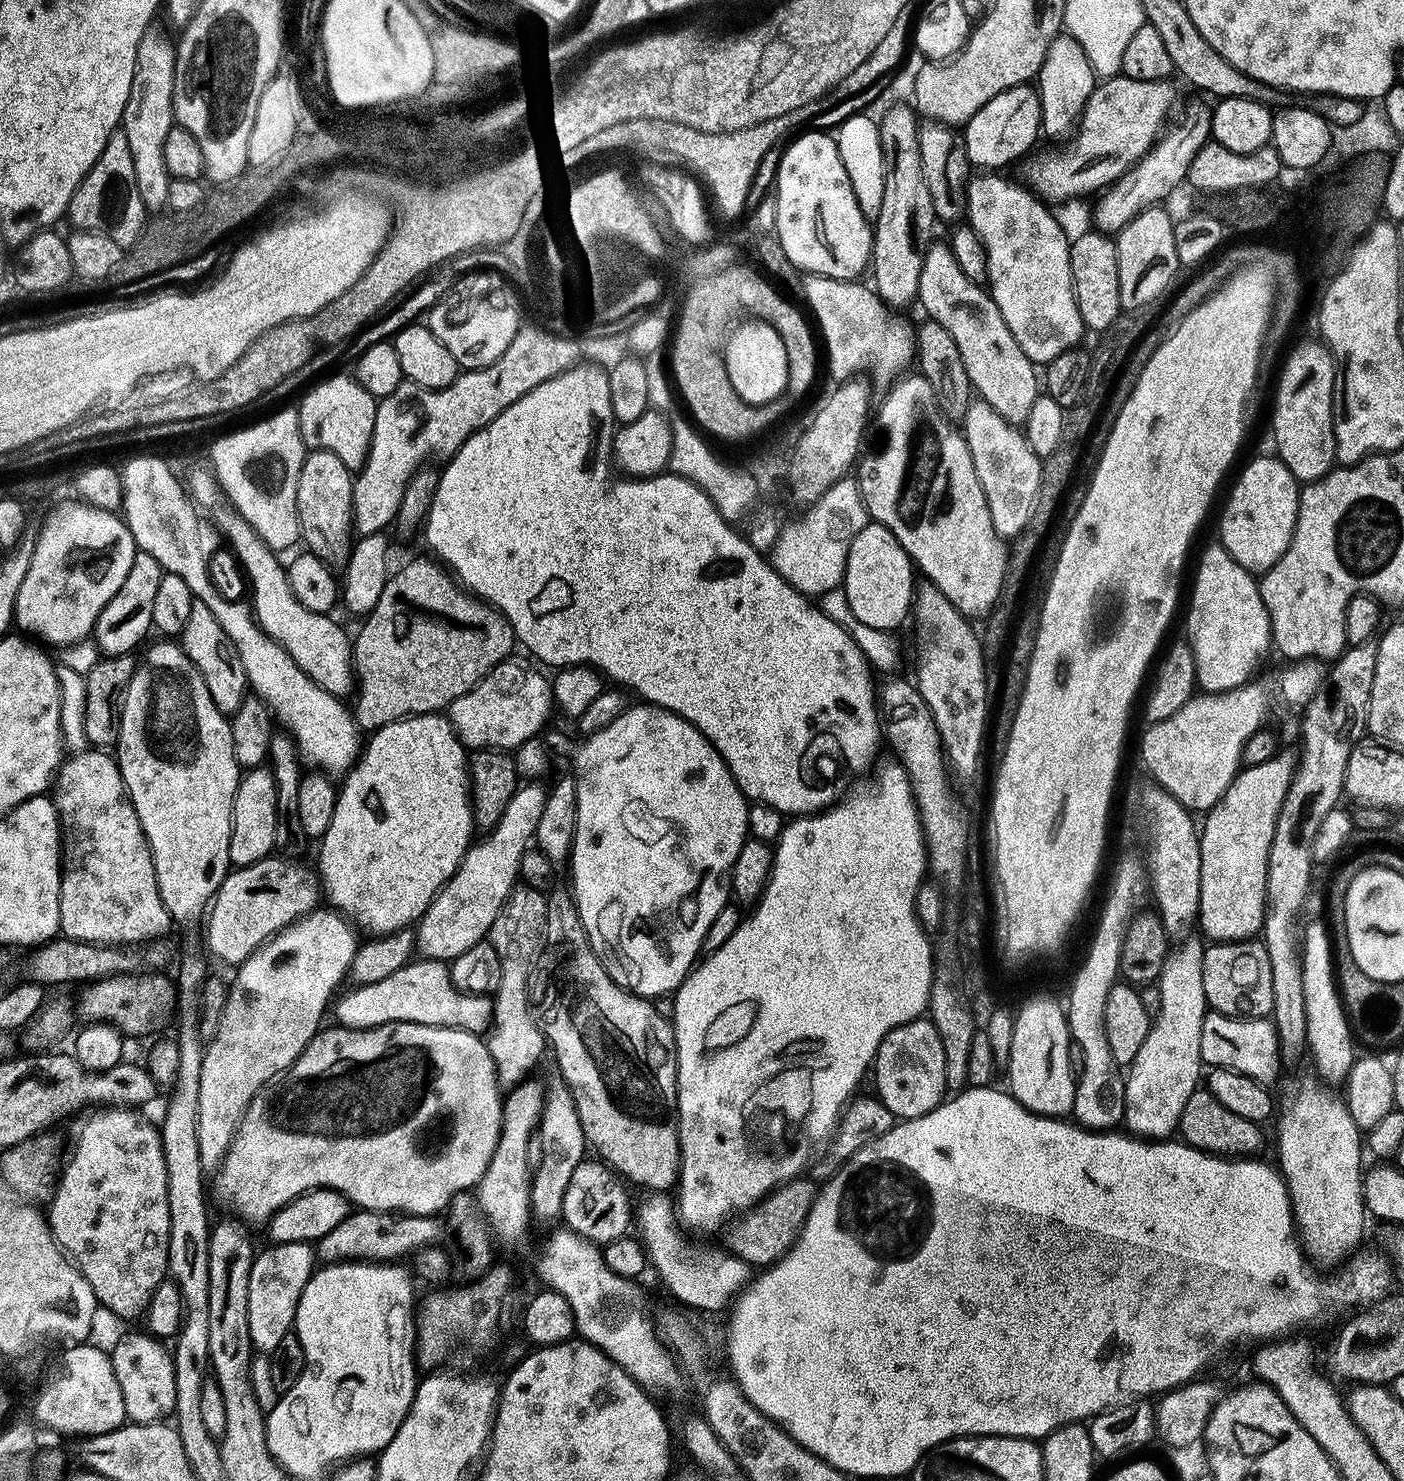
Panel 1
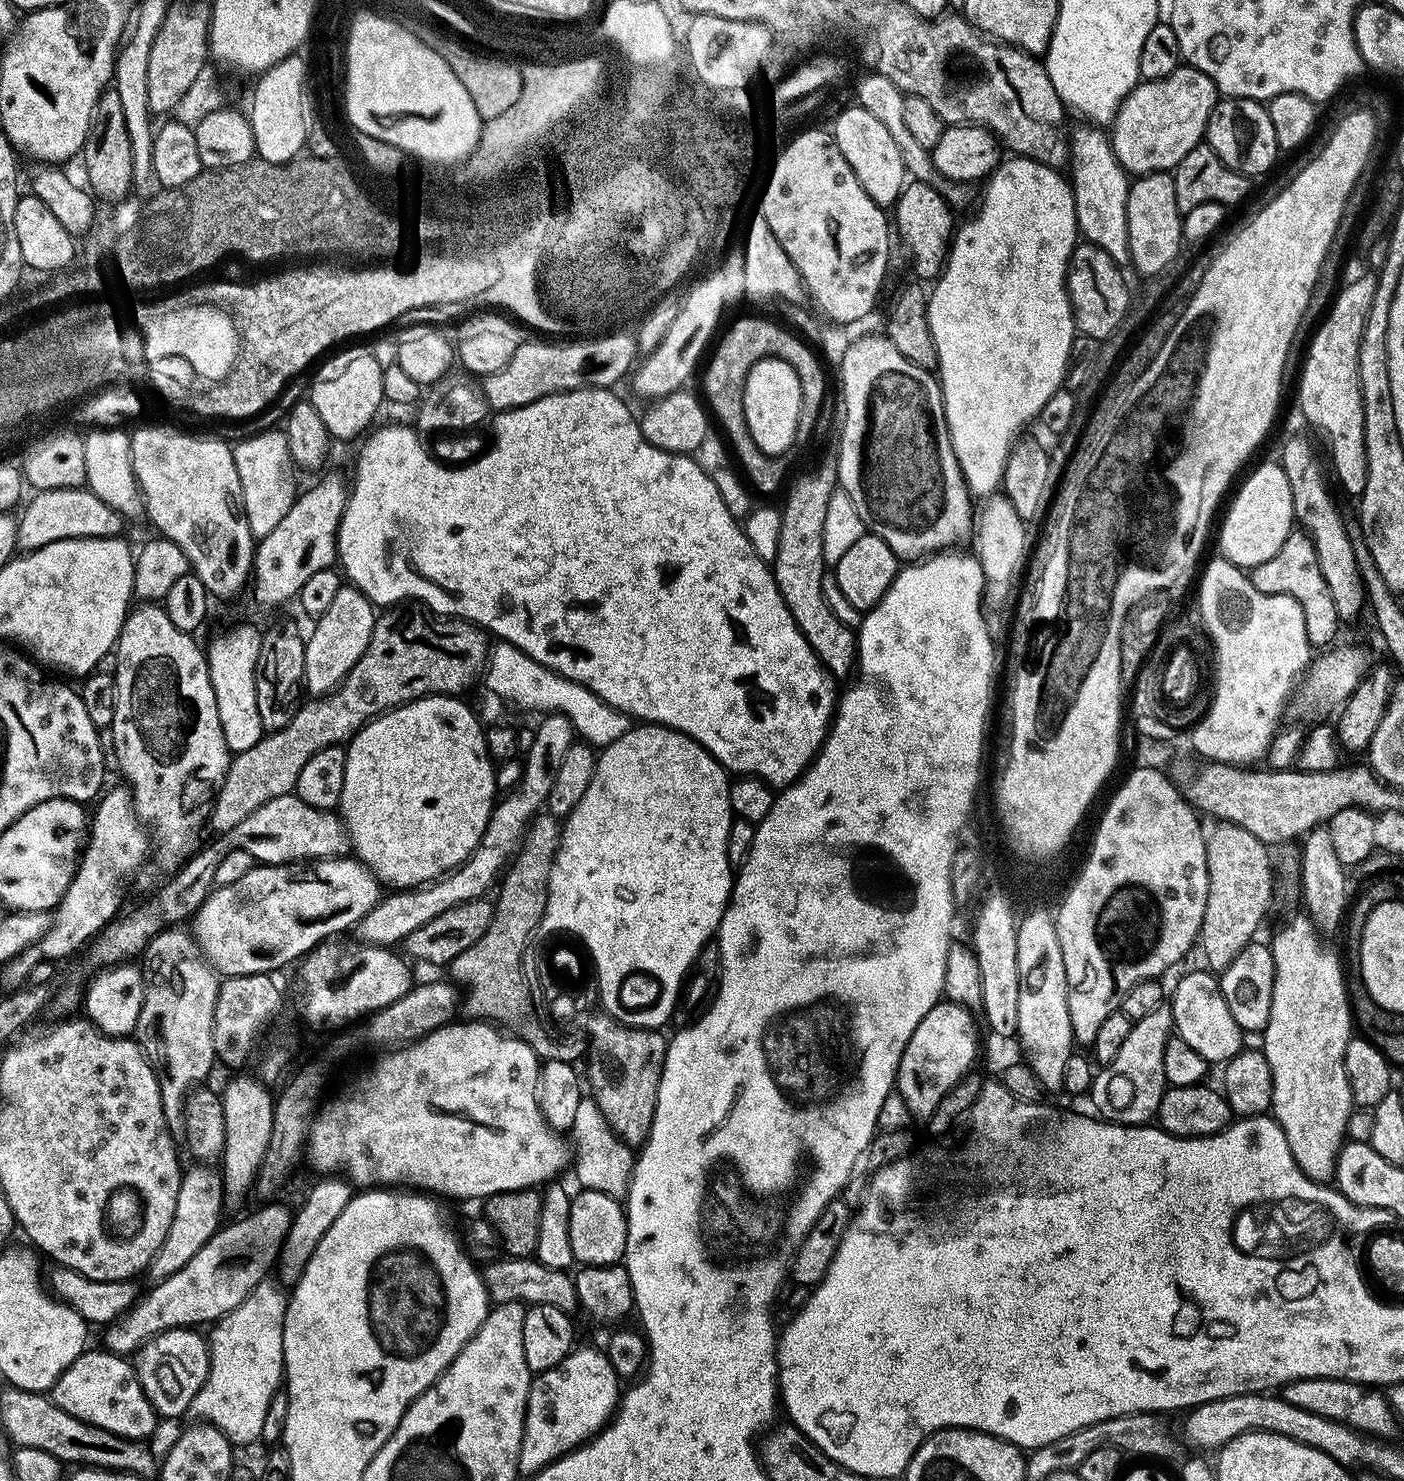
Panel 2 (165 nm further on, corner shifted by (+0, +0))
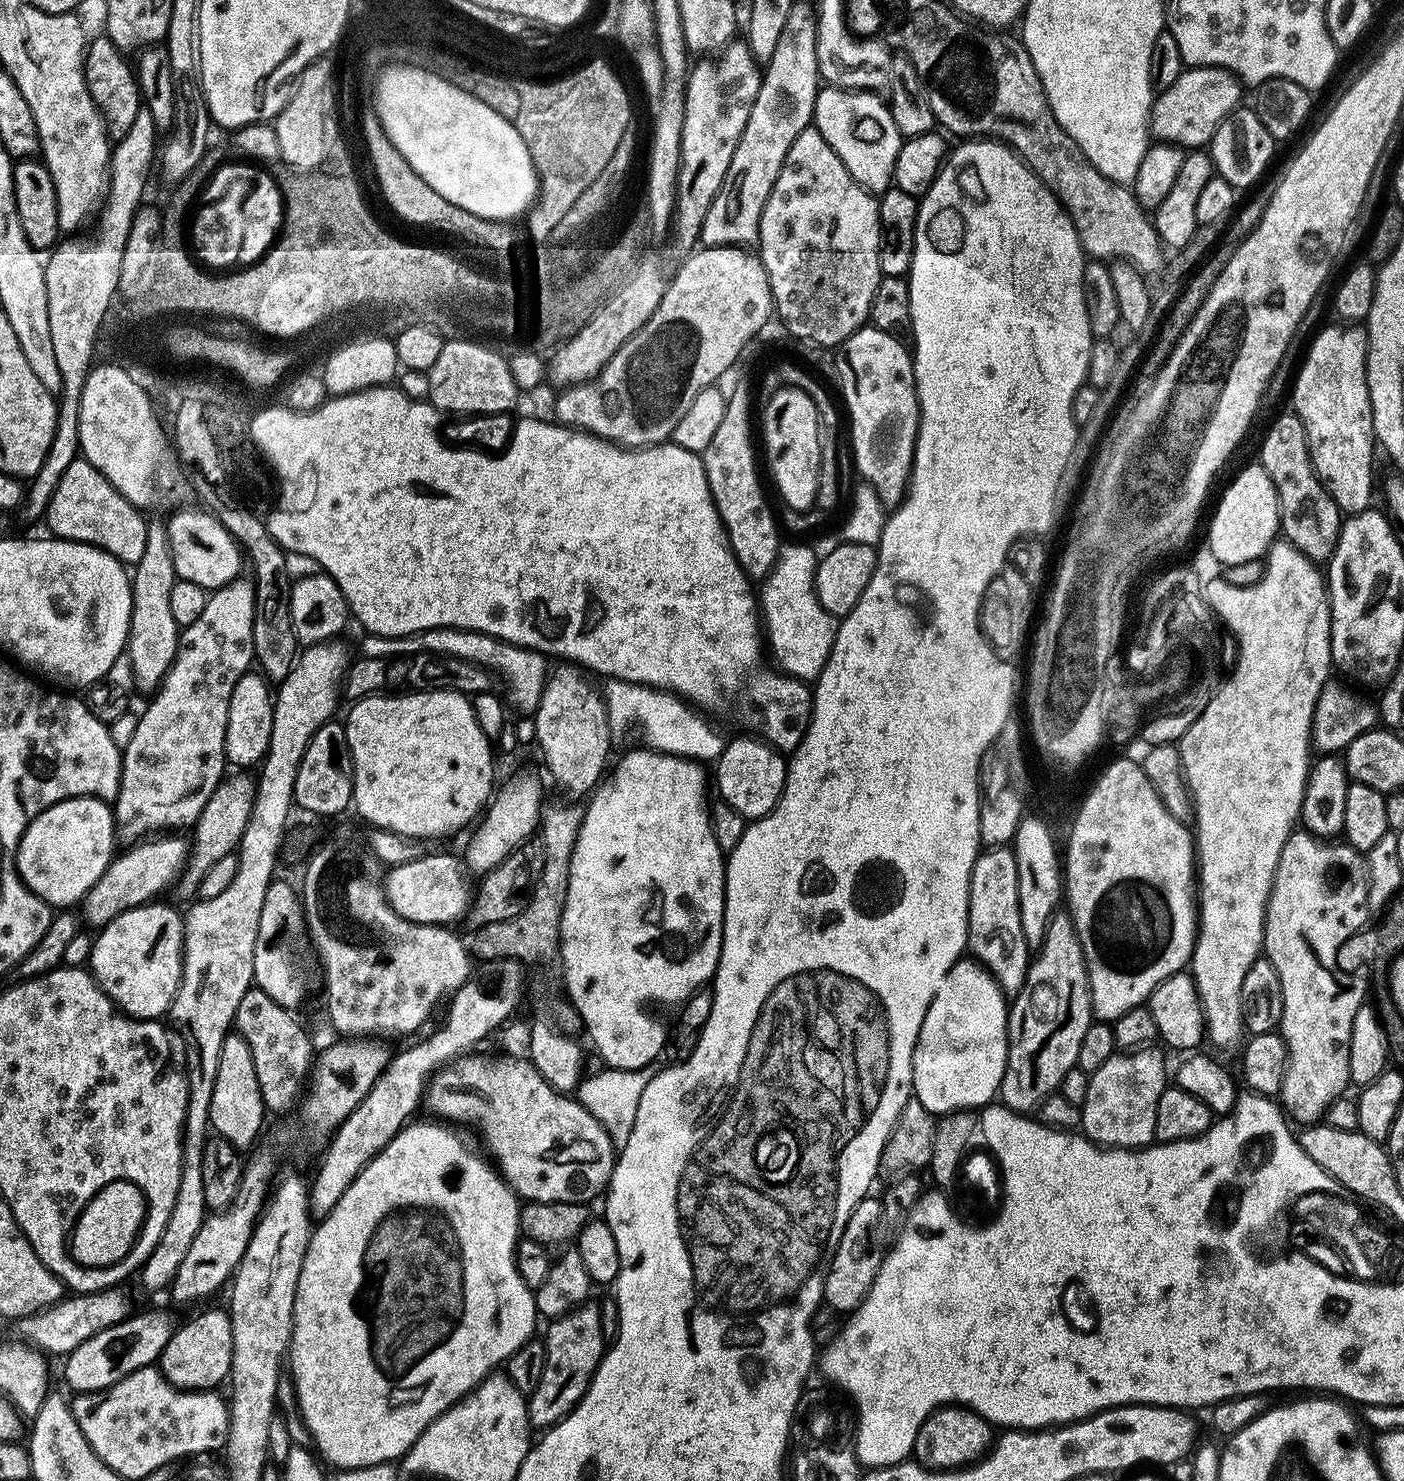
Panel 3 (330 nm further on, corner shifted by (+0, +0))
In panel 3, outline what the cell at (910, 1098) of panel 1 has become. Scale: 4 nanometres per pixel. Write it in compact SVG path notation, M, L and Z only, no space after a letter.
M961 958L942 978L920 1027L912 1059L912 1091L933 1114L980 1110L997 1099L1008 1053L1009 1001L983 964Z

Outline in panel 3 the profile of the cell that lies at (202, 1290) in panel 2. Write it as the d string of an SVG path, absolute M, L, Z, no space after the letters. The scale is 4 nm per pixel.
M142 1312L138 1316L135 1316L135 1314L129 1315L122 1322L94 1334L94 1338L86 1338L86 1342L82 1342L82 1346L78 1346L78 1350L69 1352L63 1361L63 1364L65 1363L64 1380L76 1394L104 1392L110 1386L122 1382L122 1378L126 1378L134 1370L142 1370L155 1365L159 1361L160 1352L166 1346L166 1342L170 1342L173 1331L174 1323L172 1324L171 1318L164 1312Z

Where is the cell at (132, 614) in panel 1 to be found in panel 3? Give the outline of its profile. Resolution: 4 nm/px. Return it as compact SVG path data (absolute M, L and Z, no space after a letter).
M184 508L181 512L175 512L166 521L170 554L173 556L177 577L209 590L226 587L232 580L237 579L241 575L242 548L219 518L207 510L191 512Z

